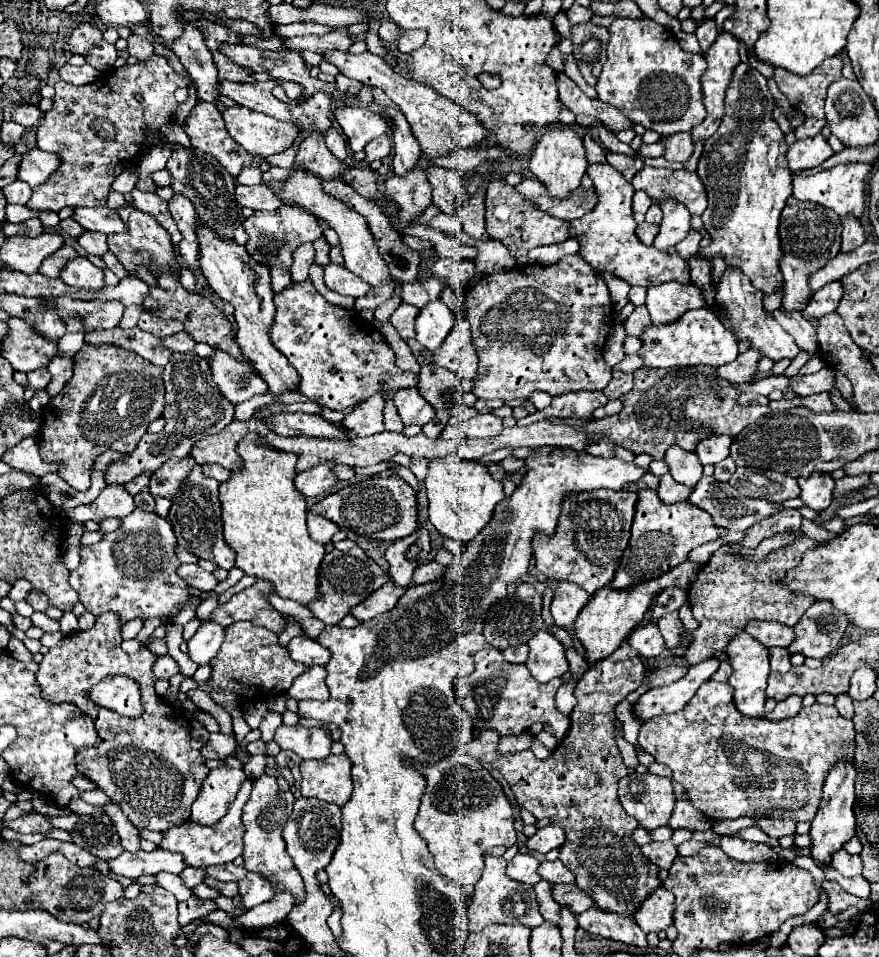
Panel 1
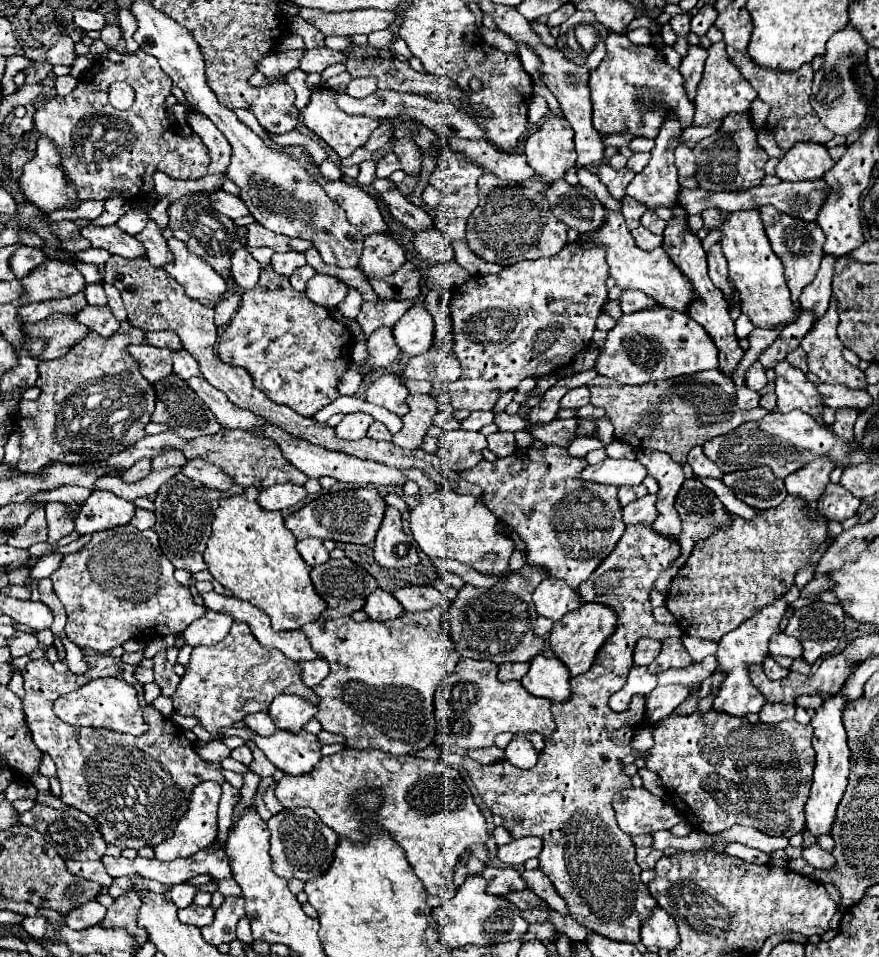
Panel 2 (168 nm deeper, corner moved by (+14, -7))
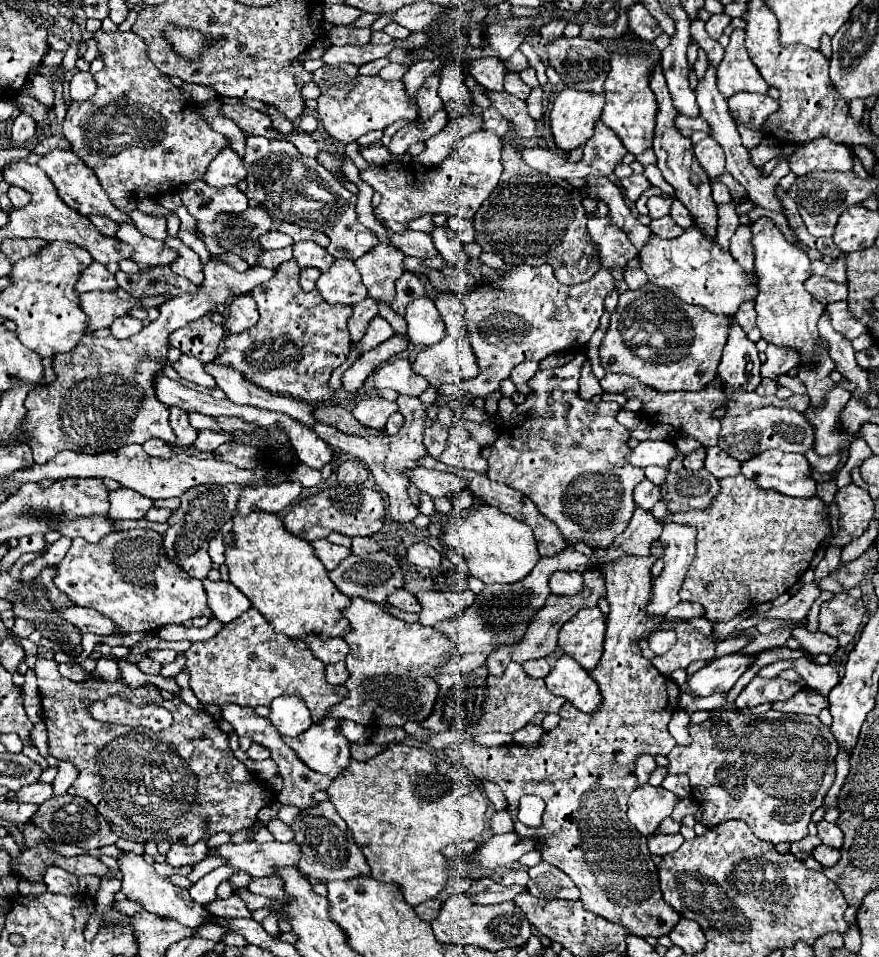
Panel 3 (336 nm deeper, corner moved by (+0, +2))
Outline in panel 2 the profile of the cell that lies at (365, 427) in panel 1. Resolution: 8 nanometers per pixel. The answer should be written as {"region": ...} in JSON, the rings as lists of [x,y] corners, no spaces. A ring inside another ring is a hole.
{"region":[[[346,414],[342,418],[342,422],[334,428],[336,430],[336,436],[338,438],[344,438],[344,440],[360,440],[366,436],[366,430],[368,426],[374,422],[374,418],[370,414]]]}

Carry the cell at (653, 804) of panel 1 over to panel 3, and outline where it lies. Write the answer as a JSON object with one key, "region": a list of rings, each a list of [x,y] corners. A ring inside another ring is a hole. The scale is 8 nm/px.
{"region":[[[642,785],[628,797],[628,819],[644,837],[650,837],[660,821],[672,815],[676,801],[678,797],[664,787]]]}

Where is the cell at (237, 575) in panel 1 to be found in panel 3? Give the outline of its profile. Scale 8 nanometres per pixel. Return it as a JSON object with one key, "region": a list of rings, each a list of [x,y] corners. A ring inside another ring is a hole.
{"region":[[[130,529],[112,533],[102,539],[98,545],[92,545],[82,539],[74,539],[66,557],[58,563],[58,575],[54,579],[56,587],[66,593],[74,603],[82,607],[92,607],[112,619],[124,633],[142,633],[152,631],[170,623],[184,623],[194,617],[212,617],[206,603],[206,591],[202,581],[188,577],[176,563],[170,563],[164,557],[162,535],[148,529]]]}

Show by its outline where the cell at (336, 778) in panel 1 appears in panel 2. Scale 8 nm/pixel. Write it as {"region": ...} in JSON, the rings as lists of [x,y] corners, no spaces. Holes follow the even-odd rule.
{"region":[[[342,750],[334,756],[322,756],[316,768],[308,774],[286,774],[276,788],[276,798],[284,808],[310,806],[326,826],[350,840],[360,840],[360,814],[348,802],[350,796],[364,788],[378,786],[384,794],[384,804],[378,820],[392,838],[404,848],[414,874],[424,882],[430,896],[454,898],[458,886],[454,884],[454,868],[458,858],[472,844],[486,844],[490,834],[486,818],[480,812],[474,796],[456,768],[446,760],[424,760],[414,756],[392,756],[382,750]]]}

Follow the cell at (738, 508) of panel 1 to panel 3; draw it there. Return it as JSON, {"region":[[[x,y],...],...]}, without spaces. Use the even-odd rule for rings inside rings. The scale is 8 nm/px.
{"region":[[[680,469],[678,473],[670,473],[670,485],[668,487],[666,487],[666,483],[660,485],[660,499],[666,501],[668,511],[682,513],[688,509],[706,509],[708,503],[712,501],[712,497],[718,495],[718,491],[720,491],[720,481],[716,477],[712,477],[706,469],[698,469],[698,471]]]}

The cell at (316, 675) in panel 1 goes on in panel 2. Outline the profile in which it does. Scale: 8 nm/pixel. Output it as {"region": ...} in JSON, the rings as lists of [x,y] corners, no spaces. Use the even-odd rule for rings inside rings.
{"region":[[[280,694],[268,708],[270,718],[274,720],[276,728],[298,732],[308,720],[312,720],[318,712],[318,706],[312,706],[306,698],[296,694]]]}

